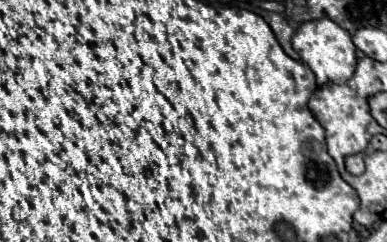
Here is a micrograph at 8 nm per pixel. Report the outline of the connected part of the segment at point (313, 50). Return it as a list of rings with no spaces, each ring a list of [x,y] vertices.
[[[316,19],[316,21],[302,23],[292,37],[292,47],[300,55],[300,59],[314,71],[318,85],[344,83],[354,73],[356,47],[352,43],[352,37],[346,29],[342,29],[332,19]]]

